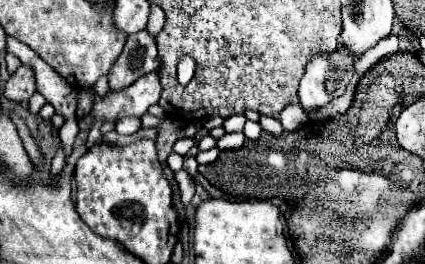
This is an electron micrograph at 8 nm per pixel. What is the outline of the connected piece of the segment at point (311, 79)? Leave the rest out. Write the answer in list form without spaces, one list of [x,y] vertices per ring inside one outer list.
[[[345,47],[333,53],[311,55],[305,67],[305,73],[299,83],[299,99],[305,111],[323,107],[329,99],[345,93],[349,79],[353,77],[353,67],[357,59],[345,55]]]

